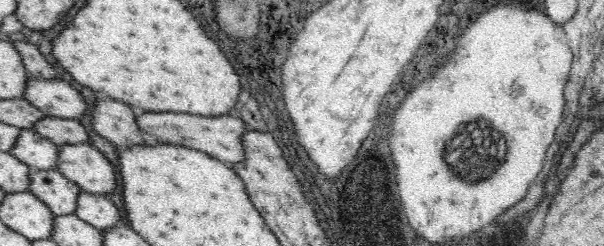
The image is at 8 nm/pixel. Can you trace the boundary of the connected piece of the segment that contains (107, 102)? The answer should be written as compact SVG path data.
M107 96L96 98L90 112L91 128L113 146L126 147L148 143L136 125L136 108Z

